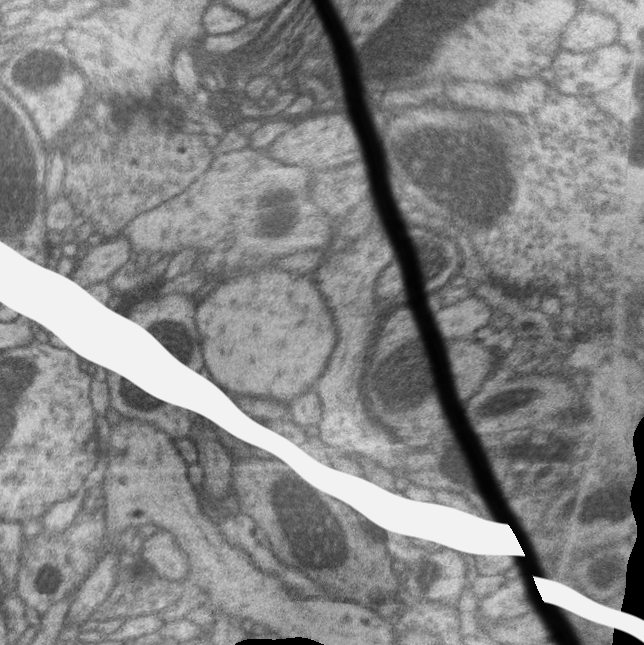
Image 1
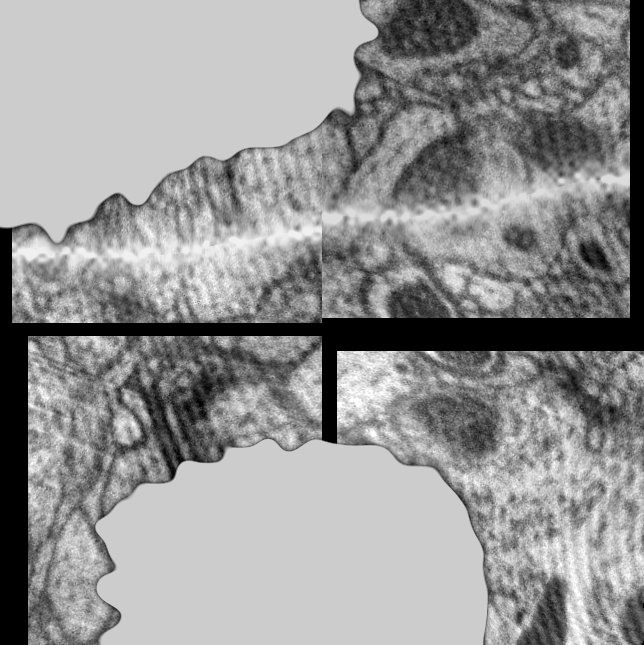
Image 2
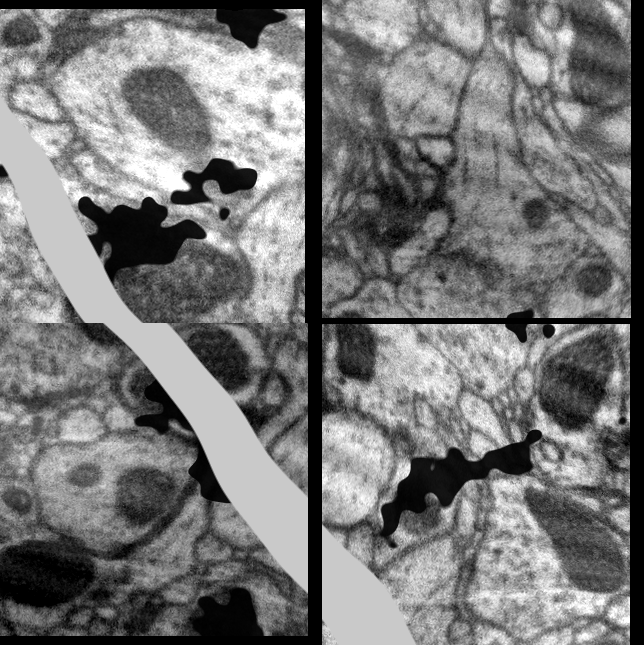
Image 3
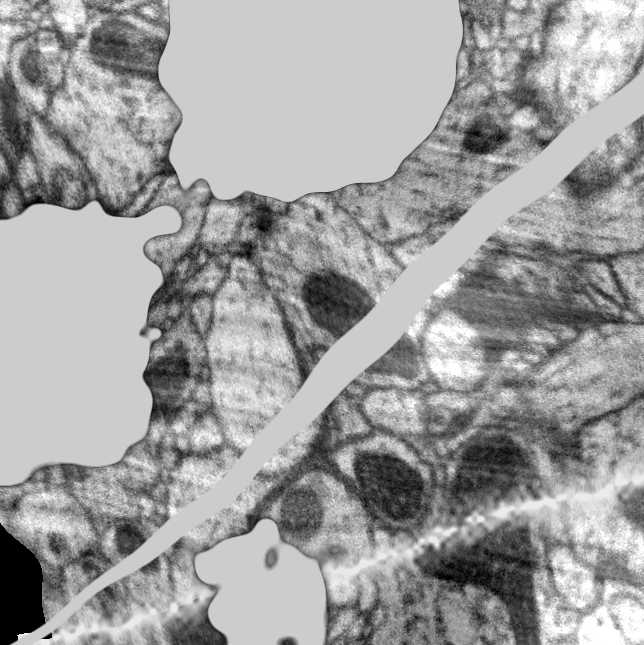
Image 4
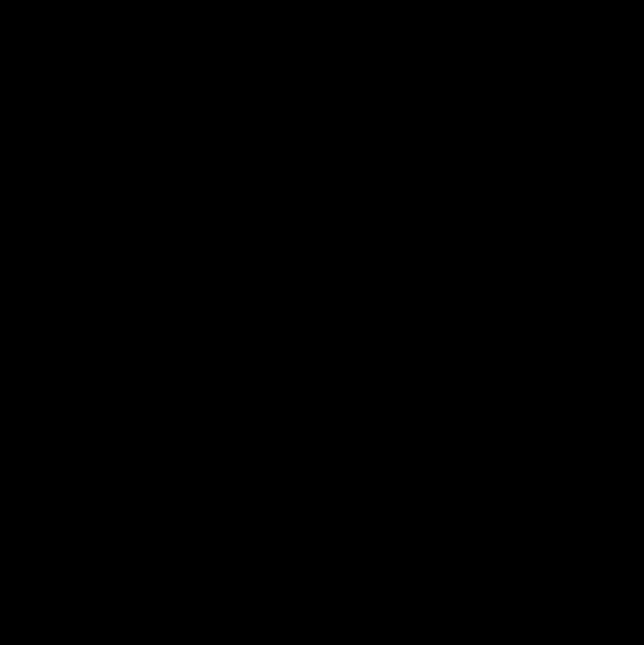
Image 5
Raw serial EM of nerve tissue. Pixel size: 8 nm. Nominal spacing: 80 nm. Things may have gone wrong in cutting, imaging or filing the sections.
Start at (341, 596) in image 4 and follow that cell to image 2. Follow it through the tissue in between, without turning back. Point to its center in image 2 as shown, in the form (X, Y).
(493, 293)

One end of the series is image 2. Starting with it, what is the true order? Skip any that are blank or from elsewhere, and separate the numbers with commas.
2, 1, 3, 4

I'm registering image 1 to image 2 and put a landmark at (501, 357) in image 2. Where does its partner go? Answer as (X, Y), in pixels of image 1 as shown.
(460, 268)

